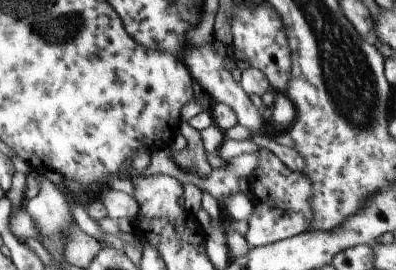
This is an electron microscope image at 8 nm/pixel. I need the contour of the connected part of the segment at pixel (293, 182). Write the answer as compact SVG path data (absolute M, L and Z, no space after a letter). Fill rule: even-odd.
M260 148L257 153L259 164L248 176L249 189L253 194L255 210L248 220L245 234L249 249L262 247L298 234L311 231L313 212L311 212L311 194L313 186L304 170L292 171L272 151Z

